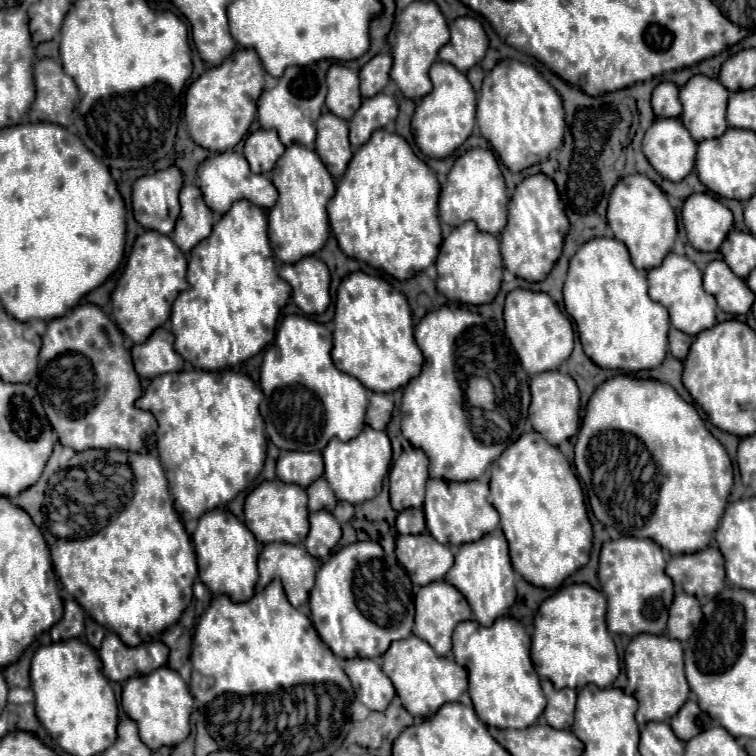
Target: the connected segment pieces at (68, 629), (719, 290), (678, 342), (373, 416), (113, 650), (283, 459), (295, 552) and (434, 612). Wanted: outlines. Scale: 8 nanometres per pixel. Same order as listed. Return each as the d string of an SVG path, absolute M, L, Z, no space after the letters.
M70 599L64 603L62 619L52 625L50 637L52 641L60 641L60 639L80 637L82 633L84 633L84 611L76 601Z
M714 259L704 269L704 289L716 299L718 307L726 313L746 313L752 307L754 295L744 279L732 273L732 269L722 261Z
M670 329L668 333L668 345L670 345L670 353L676 357L676 359L684 359L688 355L688 347L692 343L692 337L678 331L678 329Z
M370 393L370 405L366 411L366 423L372 429L384 429L392 417L394 403L386 393Z
M108 633L100 647L104 675L110 681L126 681L134 675L148 675L168 663L168 653L170 649L162 641L128 647L116 633Z
M282 451L276 463L278 479L284 479L284 483L296 483L300 487L308 487L312 481L322 477L322 473L322 455L314 451Z
M268 543L258 557L258 569L260 585L268 585L274 577L278 577L288 601L294 607L300 607L308 601L318 567L316 559L304 551L304 545Z
M436 581L436 583L428 583L428 585L418 589L414 605L416 605L414 633L420 639L424 639L438 655L448 655L450 649L452 649L450 637L452 637L452 631L454 631L456 623L472 619L472 609L470 609L466 597L454 585L450 585L448 581Z

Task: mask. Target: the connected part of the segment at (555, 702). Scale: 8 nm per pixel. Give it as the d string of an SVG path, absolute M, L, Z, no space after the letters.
M542 679L542 691L548 699L544 709L544 719L548 725L556 729L570 729L574 721L574 705L576 705L576 691L574 689L556 689L548 679Z

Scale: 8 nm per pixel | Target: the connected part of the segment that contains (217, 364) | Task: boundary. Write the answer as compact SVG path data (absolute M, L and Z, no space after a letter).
M240 199L214 225L210 239L196 245L190 253L188 289L184 289L174 301L170 325L176 337L174 341L176 351L196 369L220 371L224 367L232 367L256 355L274 339L280 309L286 305L292 289L284 279L276 275L276 265L268 243L266 225L268 225L266 213L260 207L250 205L246 199Z

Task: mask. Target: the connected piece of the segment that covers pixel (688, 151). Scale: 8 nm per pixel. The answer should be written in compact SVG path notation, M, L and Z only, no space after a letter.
M656 119L644 135L642 149L664 179L682 181L694 169L696 141L678 119Z

